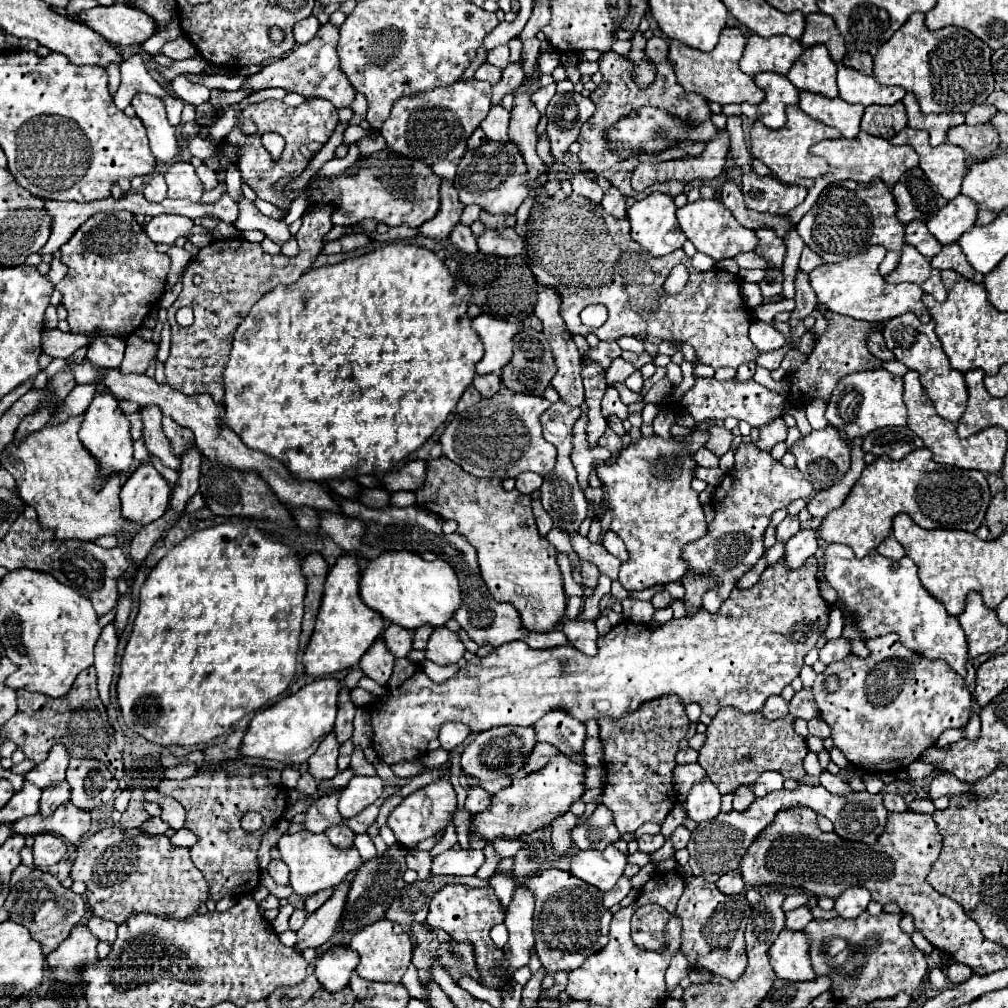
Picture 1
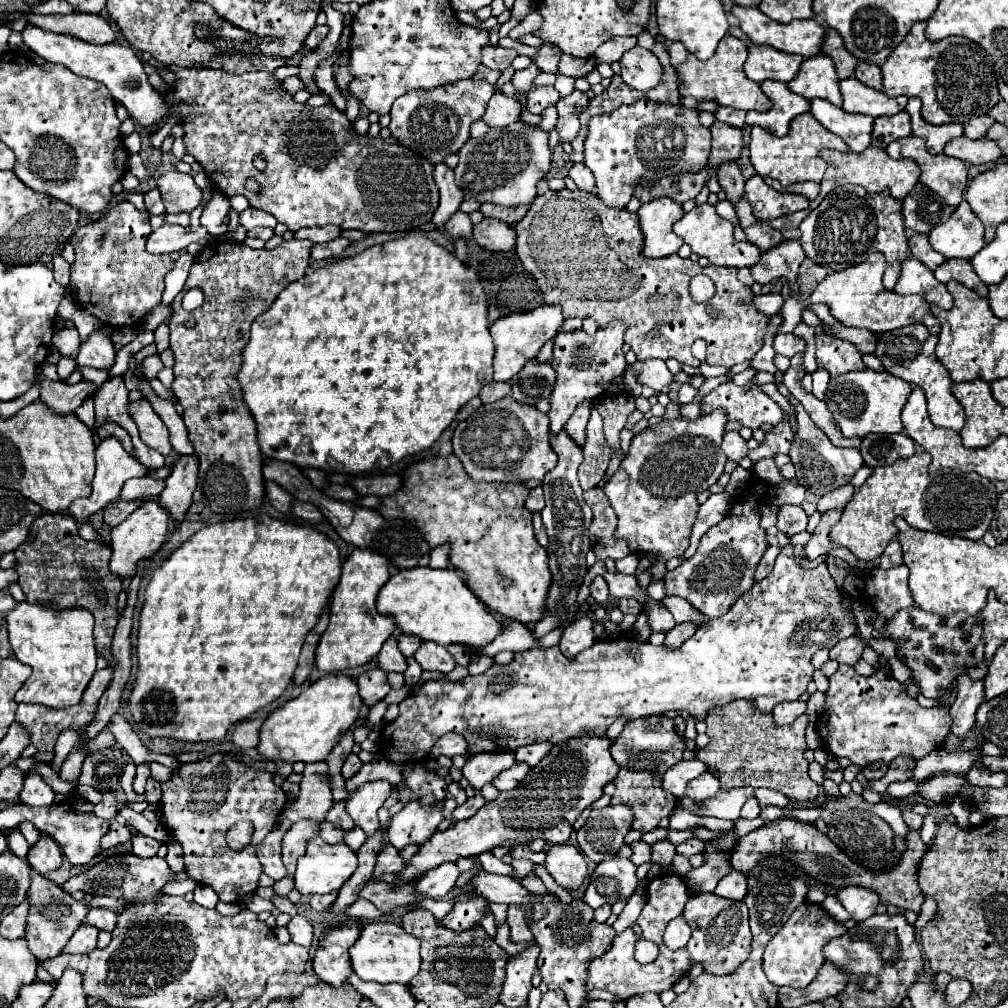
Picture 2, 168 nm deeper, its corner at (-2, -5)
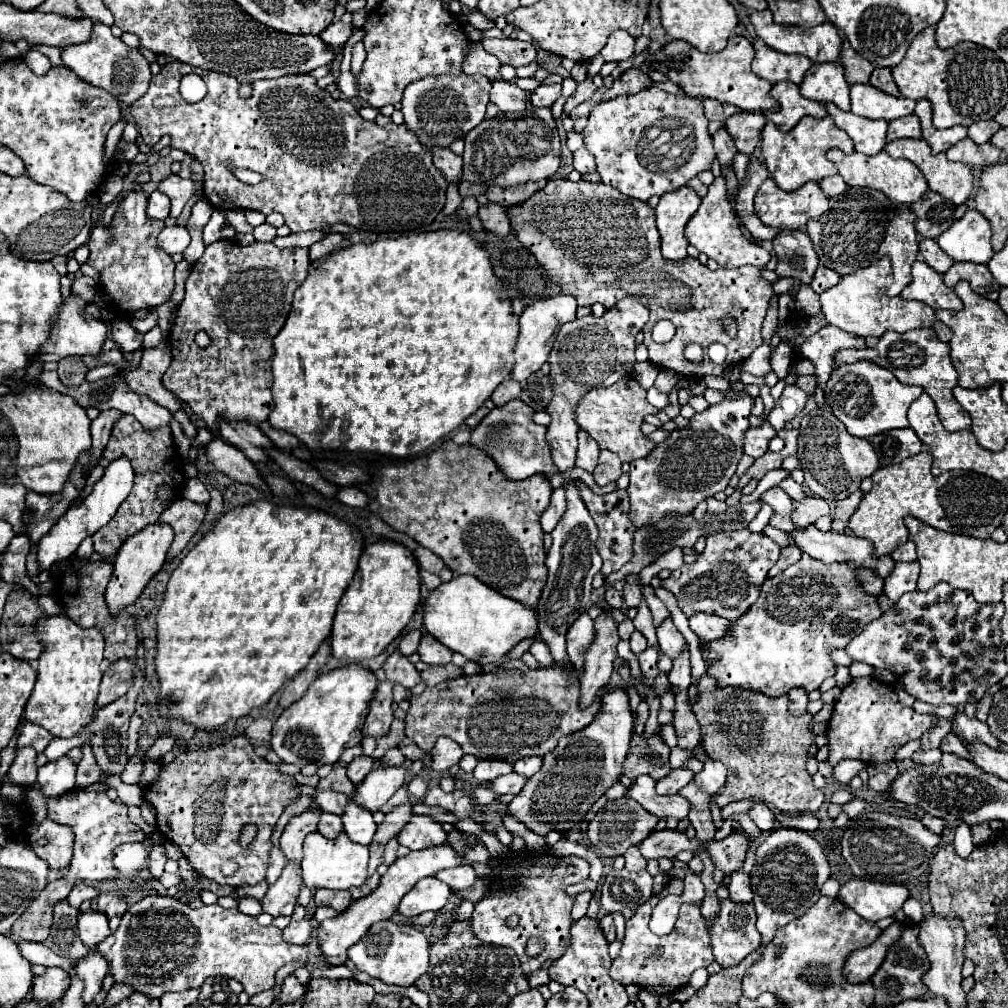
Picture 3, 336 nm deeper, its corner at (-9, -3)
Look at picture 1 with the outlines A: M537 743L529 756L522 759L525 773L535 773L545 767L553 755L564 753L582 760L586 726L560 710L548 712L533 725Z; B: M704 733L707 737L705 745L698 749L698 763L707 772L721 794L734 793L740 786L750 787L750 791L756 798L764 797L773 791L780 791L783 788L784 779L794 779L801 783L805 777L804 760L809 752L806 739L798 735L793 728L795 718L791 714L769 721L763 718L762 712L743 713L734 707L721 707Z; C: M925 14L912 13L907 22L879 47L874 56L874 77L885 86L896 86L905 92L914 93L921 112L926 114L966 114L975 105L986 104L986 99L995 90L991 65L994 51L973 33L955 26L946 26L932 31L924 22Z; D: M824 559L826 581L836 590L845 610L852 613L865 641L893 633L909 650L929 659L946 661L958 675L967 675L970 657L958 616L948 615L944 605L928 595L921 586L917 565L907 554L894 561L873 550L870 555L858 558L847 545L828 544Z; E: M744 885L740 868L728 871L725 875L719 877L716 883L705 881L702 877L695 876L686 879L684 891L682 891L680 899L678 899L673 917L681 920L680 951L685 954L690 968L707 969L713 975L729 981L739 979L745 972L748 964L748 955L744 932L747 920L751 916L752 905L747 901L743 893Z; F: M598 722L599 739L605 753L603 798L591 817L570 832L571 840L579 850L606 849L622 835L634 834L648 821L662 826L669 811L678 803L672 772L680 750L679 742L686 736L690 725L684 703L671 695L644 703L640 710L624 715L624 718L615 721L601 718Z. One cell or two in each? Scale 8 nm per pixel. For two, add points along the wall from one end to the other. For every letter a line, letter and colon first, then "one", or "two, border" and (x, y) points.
A: two, border (537, 743), (547, 742), (560, 752)
B: two, border (784, 778), (775, 770), (765, 770), (752, 783), (747, 785)
C: one
D: one
E: two, border (715, 883), (726, 894), (742, 892)
F: two, border (601, 804), (604, 804), (610, 810), (614, 825), (621, 835)

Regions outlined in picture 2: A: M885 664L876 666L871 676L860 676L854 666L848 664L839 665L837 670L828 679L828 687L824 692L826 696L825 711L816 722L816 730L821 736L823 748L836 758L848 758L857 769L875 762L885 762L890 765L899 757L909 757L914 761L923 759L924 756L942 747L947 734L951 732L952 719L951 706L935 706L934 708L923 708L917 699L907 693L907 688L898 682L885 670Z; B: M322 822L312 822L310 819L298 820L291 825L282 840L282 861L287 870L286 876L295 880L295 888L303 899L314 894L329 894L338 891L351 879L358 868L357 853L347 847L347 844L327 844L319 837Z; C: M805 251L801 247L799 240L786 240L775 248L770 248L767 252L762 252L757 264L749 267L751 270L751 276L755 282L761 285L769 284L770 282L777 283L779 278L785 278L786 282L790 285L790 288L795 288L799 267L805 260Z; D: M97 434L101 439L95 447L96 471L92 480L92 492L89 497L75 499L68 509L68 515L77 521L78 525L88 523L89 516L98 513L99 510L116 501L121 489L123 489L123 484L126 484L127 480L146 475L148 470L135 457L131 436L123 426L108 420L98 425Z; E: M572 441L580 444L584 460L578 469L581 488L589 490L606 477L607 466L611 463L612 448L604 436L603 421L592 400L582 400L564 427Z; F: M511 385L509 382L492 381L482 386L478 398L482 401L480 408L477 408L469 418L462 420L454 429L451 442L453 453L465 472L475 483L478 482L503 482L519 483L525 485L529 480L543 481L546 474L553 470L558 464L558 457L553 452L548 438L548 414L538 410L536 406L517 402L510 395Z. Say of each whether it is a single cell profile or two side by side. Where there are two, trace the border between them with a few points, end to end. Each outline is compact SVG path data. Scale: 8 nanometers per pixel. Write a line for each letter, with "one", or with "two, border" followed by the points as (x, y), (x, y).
A: one
B: two, border (318, 837), (311, 839), (306, 844), (305, 850), (296, 861), (293, 877)
C: one
D: two, border (101, 439), (106, 435), (114, 435), (133, 455)
E: two, border (592, 405), (585, 425), (585, 441), (581, 446)
F: two, border (510, 395), (496, 399), (482, 404)

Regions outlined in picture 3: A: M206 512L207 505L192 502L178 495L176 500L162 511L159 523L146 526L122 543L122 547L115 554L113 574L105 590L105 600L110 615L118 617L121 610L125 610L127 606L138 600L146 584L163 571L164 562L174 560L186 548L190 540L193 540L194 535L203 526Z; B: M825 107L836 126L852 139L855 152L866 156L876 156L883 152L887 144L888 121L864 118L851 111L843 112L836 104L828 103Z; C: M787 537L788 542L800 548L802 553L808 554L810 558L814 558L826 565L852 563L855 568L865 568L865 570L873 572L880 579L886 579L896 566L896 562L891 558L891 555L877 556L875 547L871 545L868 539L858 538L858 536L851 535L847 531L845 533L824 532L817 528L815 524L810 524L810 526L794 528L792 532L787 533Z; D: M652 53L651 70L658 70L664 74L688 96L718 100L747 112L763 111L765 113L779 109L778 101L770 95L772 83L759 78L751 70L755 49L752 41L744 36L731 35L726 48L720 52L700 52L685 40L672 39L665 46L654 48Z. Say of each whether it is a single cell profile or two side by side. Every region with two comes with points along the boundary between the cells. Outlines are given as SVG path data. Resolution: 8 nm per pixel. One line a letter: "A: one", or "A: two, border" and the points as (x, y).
A: two, border (159, 523), (167, 524), (173, 532), (171, 544), (166, 552), (167, 559)
B: one
C: one
D: one

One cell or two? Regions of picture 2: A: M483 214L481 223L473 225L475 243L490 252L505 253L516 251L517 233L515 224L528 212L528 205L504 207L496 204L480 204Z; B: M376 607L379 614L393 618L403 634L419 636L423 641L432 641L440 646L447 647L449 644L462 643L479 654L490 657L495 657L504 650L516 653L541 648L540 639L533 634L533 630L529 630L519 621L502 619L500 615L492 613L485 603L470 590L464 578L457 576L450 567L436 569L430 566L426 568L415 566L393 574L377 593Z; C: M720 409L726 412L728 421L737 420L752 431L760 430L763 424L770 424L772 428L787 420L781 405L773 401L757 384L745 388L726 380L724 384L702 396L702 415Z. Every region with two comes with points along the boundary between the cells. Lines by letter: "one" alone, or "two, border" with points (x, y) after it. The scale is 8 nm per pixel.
A: two, border (484, 218), (498, 219), (513, 227)
B: two, border (502, 619), (500, 621), (501, 630), (498, 634), (490, 642), (479, 646), (475, 650)
C: one

